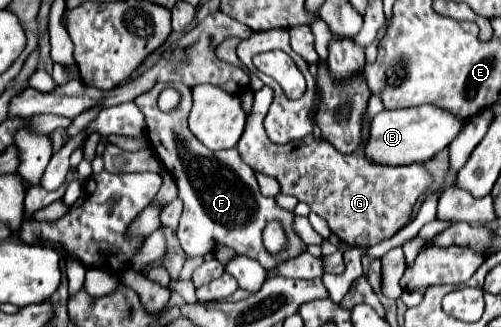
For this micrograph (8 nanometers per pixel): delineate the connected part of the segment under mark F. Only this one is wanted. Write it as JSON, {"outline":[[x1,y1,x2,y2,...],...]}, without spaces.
{"outline":[[157,83,151,91,145,95,139,95,135,99,135,105,141,109,141,113,147,119,147,135,149,141,153,143,153,151,161,159,161,163,167,167,167,171,175,177,177,187,179,187,179,197,183,199,183,215,181,215,181,229,177,229,179,243,183,251,189,257,203,257,211,253,215,247,233,247,237,255,251,257,259,261,265,271,275,269,281,261,281,255,267,255,263,241,261,241,261,231,263,227,273,221,281,219,285,225,285,233,289,235,289,249,291,259,303,255,307,251,307,245,299,239,295,231,289,233,289,227,293,227,293,211,281,209,275,199,269,199,261,195,257,179,253,169,241,159,239,151,235,149,225,149,225,151,211,151,201,145,201,141,191,135,187,127,187,117,191,111,191,89,181,85,181,107,173,111,173,115,163,115,163,111,157,107,157,95,167,87,169,83]]}

